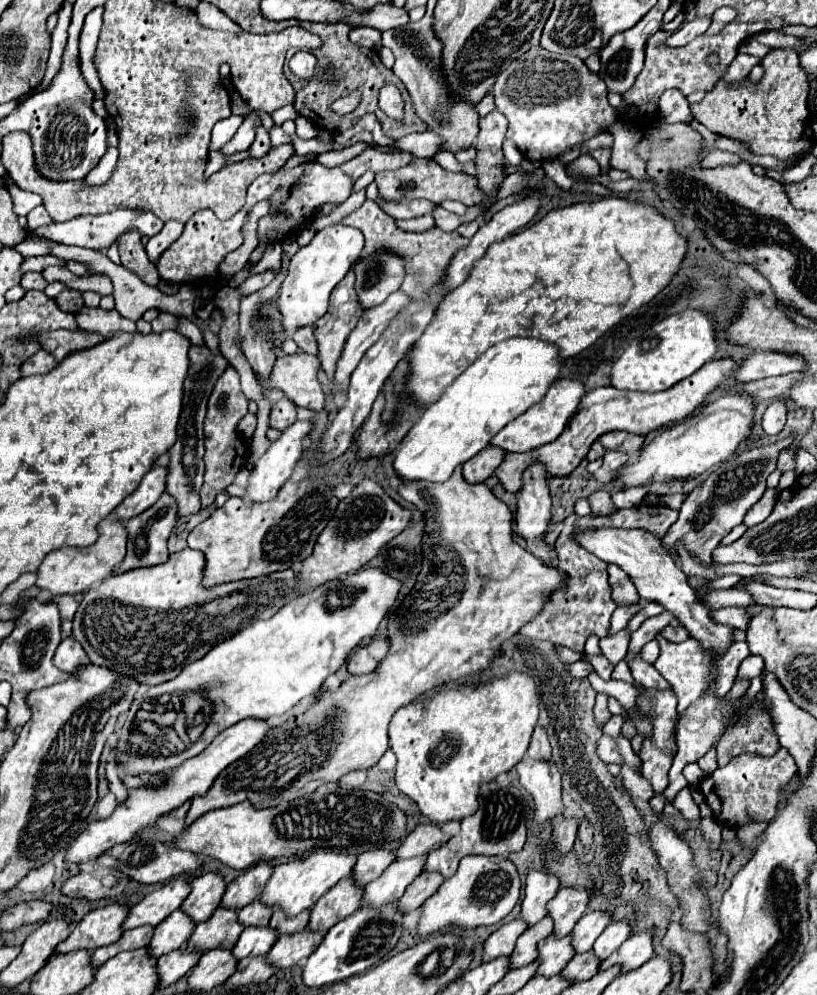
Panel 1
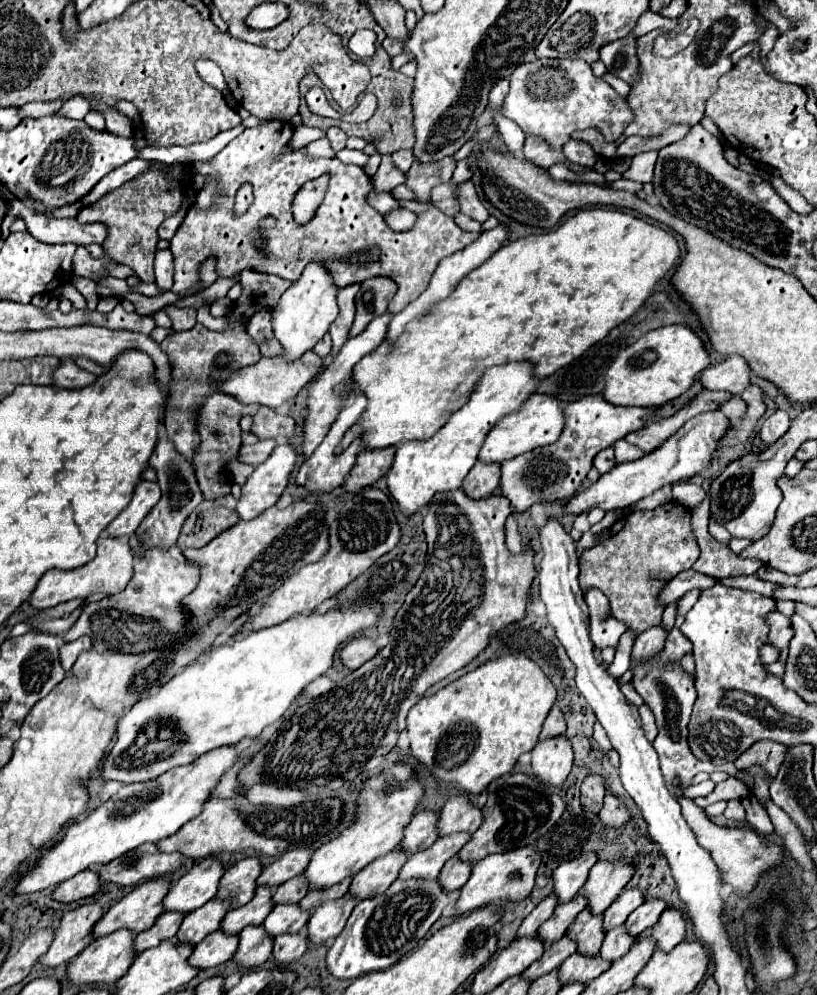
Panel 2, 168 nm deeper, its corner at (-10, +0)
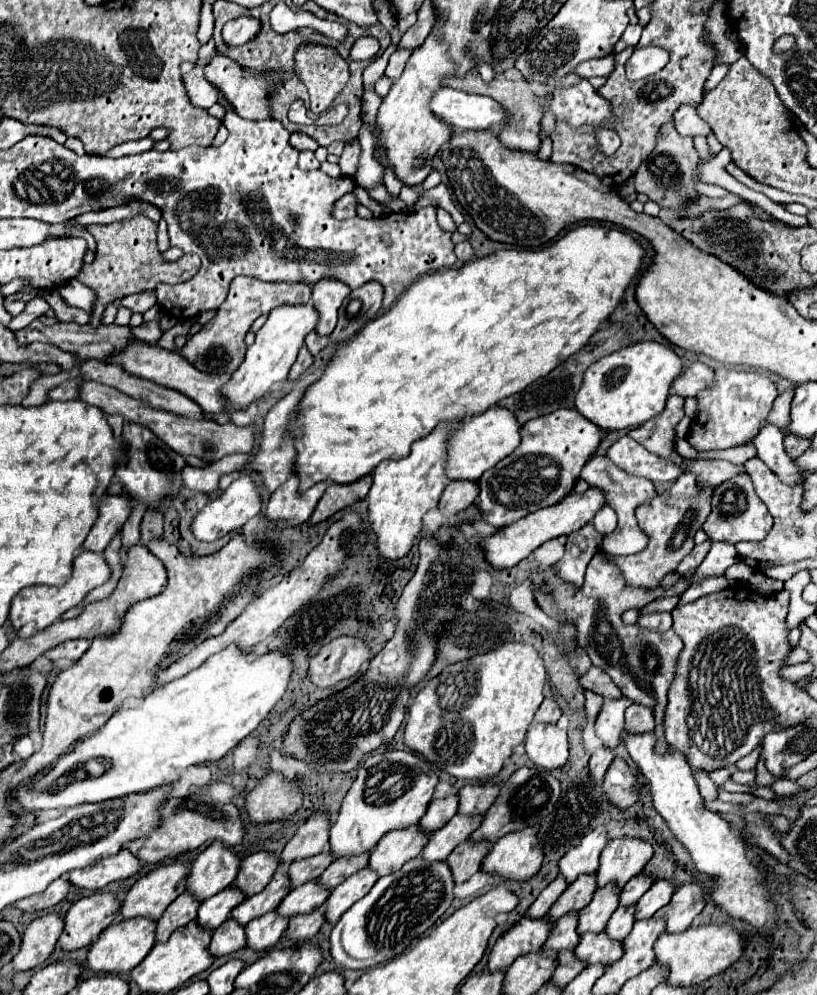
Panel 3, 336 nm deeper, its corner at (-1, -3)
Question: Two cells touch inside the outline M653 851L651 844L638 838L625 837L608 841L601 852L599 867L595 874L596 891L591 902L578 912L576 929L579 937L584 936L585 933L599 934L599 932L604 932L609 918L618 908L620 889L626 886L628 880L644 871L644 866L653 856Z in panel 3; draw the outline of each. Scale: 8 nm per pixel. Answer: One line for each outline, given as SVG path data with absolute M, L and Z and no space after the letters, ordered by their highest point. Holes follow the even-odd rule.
M625 837L609 840L599 858L599 867L595 874L596 889L606 889L608 885L612 885L616 889L623 889L628 880L644 871L644 866L653 856L653 851L651 844L638 838Z
M612 885L606 889L596 889L591 902L578 912L578 924L576 926L579 937L585 933L599 934L604 932L609 918L618 908L620 889Z

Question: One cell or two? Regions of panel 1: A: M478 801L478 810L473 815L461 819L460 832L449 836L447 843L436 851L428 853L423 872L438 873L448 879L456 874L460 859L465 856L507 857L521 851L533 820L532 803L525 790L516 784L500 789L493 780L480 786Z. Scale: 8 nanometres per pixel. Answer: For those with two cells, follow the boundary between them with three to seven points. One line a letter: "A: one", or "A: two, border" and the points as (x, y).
A: one

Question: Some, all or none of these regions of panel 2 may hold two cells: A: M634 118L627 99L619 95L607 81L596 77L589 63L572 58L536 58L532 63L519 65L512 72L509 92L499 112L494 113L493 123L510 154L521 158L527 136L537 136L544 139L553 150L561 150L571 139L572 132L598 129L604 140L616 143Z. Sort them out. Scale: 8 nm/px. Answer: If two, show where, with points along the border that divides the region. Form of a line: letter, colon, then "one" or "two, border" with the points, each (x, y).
A: two, border (498, 112), (509, 118), (526, 136)

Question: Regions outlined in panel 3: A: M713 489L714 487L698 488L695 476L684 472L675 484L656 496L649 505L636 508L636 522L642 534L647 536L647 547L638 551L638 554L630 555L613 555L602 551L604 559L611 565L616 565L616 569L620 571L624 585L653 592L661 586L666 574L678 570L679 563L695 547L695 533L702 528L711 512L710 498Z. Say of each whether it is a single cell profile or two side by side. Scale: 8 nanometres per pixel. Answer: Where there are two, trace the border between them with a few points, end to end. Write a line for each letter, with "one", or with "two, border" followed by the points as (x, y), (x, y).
A: one

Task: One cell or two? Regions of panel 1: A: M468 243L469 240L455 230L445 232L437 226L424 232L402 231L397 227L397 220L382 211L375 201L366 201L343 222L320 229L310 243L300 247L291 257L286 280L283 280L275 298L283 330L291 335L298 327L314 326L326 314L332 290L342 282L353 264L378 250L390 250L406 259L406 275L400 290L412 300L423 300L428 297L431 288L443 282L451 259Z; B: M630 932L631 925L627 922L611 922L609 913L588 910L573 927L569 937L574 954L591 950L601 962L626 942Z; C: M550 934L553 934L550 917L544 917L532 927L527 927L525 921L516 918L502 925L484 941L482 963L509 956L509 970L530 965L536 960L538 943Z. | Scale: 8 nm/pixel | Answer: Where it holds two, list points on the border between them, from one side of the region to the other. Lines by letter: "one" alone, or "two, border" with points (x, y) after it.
A: two, border (343, 221), (346, 225), (354, 226), (364, 238), (364, 248), (359, 258)
B: two, border (610, 921), (595, 939), (591, 949)
C: two, border (527, 927), (517, 937), (509, 956)

